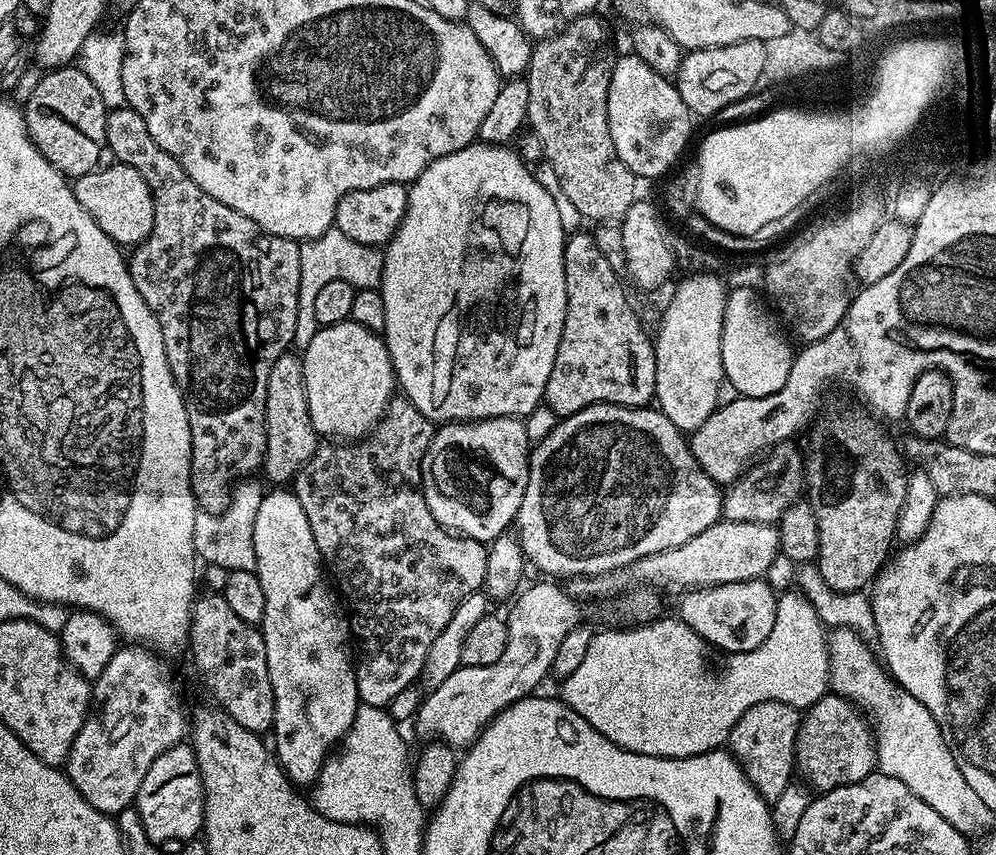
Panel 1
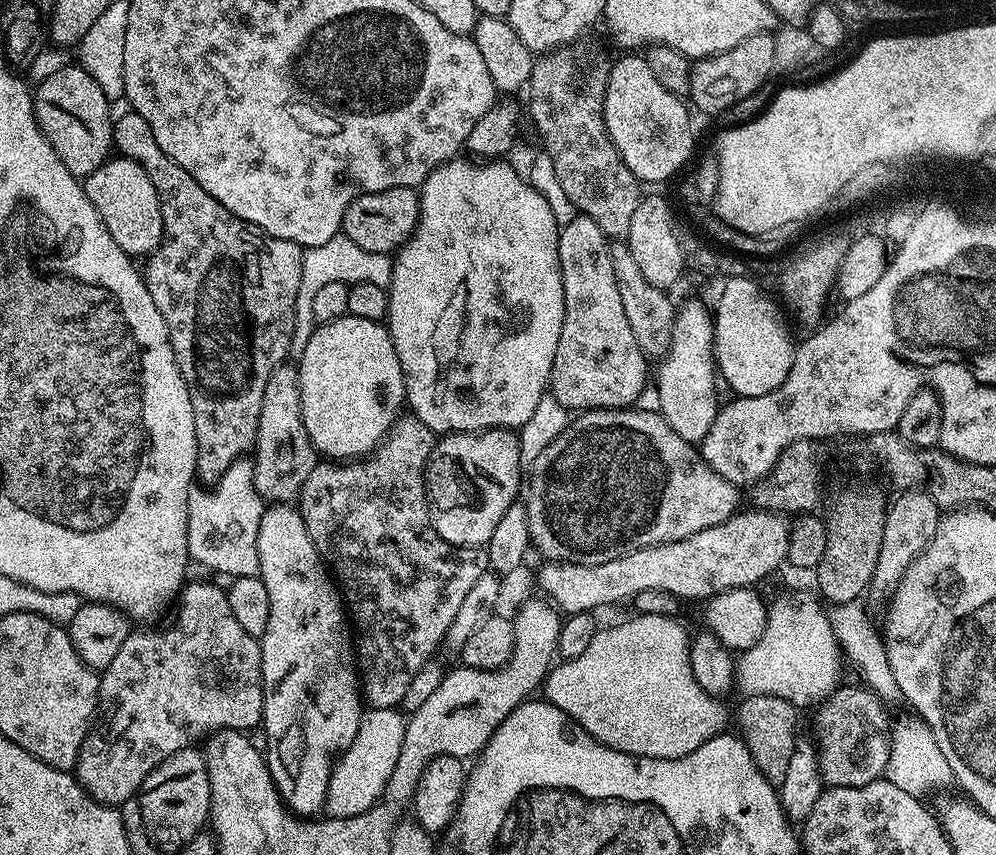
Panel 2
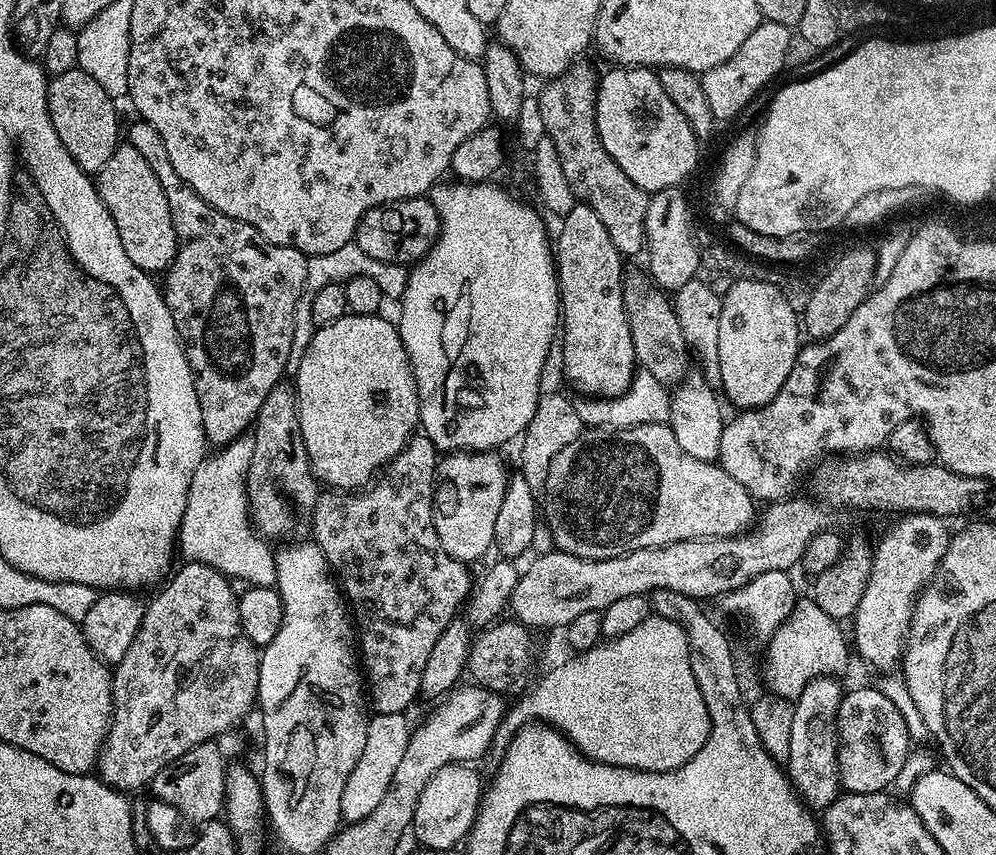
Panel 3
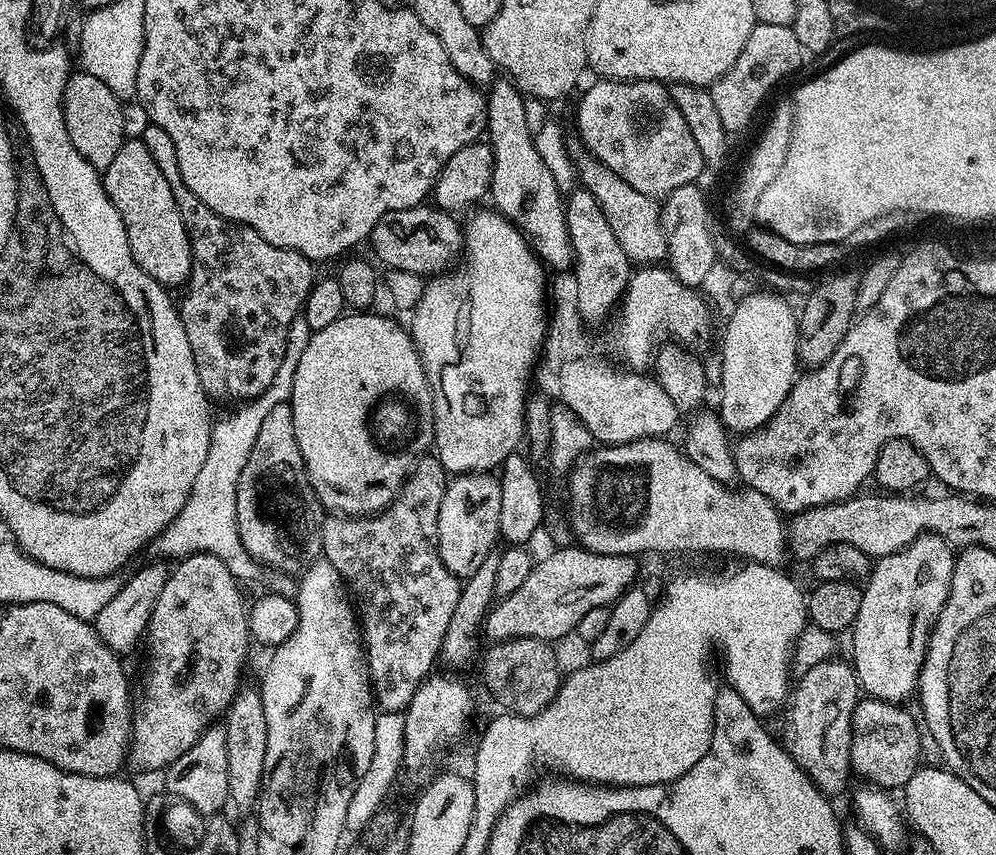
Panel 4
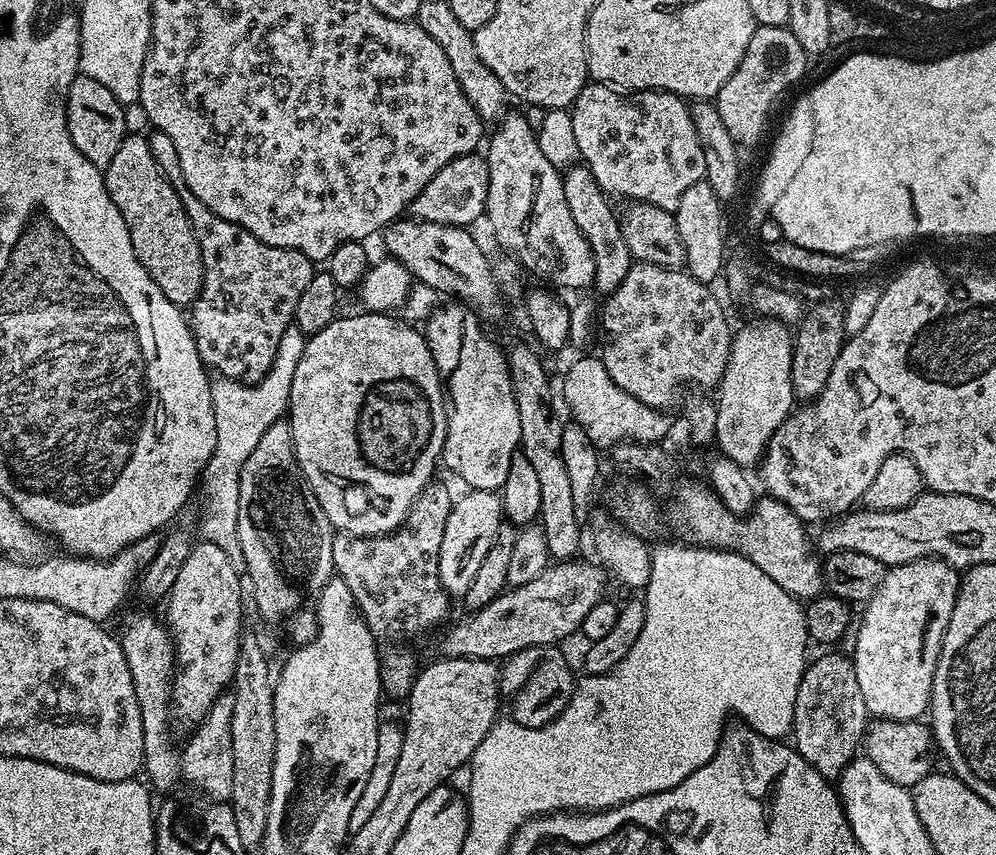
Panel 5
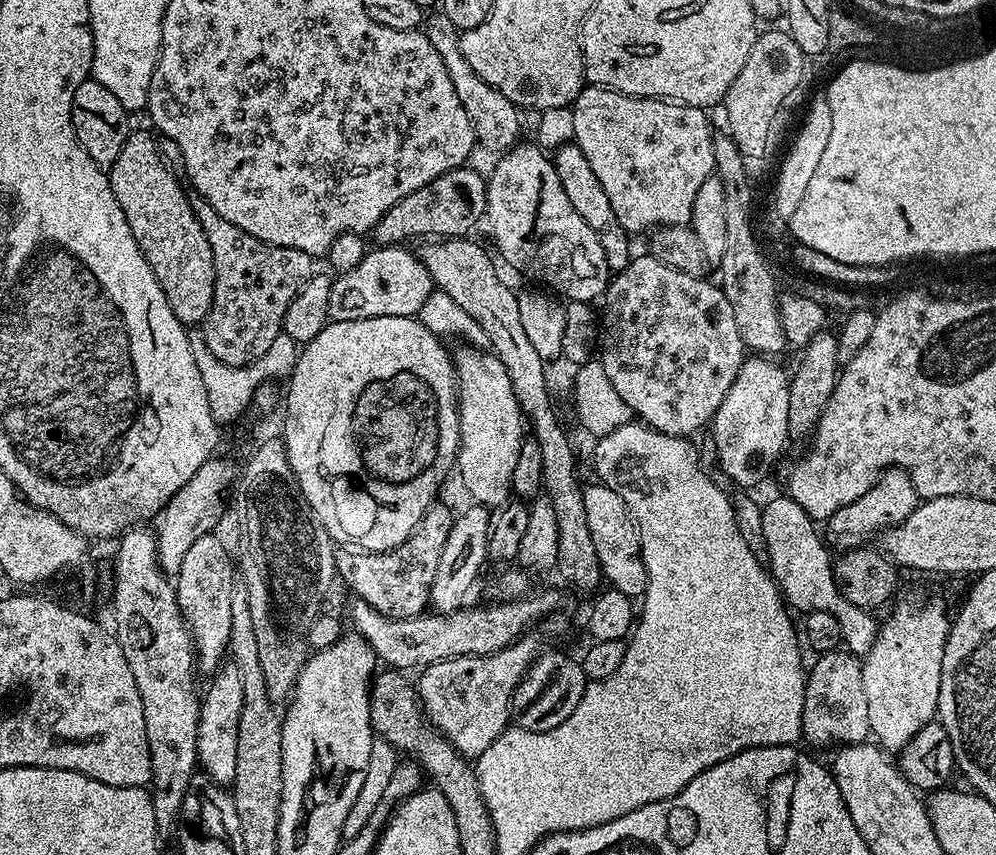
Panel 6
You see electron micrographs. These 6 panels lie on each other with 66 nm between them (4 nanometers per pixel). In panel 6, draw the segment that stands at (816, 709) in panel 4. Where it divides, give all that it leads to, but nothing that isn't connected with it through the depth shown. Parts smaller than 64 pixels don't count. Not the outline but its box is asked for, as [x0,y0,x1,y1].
[801,650,869,744]

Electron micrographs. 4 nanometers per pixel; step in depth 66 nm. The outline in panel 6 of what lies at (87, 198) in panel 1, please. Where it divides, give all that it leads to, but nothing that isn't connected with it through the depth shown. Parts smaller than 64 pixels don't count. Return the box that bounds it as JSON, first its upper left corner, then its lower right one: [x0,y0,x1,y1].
[110,131,214,326]

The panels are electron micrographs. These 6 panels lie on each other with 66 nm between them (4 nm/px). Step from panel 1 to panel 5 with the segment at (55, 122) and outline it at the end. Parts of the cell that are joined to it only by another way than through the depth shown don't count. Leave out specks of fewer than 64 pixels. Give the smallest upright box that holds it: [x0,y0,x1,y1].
[66,74,129,170]

